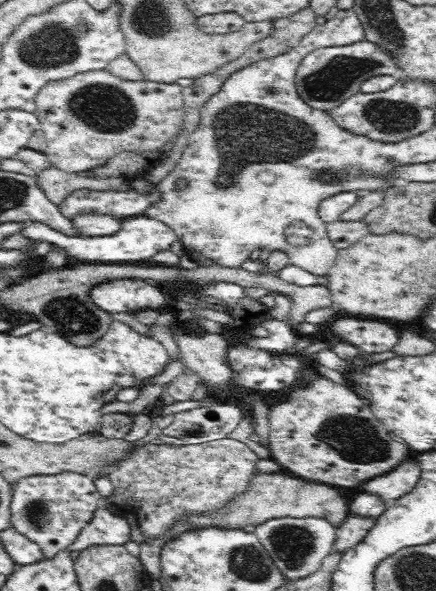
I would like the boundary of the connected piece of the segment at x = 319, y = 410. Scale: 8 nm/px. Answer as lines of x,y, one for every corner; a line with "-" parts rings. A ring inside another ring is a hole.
318,378
306,390
292,394
290,402
274,406
270,414
270,449
272,458
285,472
302,477
304,481
314,481
334,487
352,489
374,476
385,475
400,465
402,456
406,458
409,448
401,440
392,440
392,434
374,417
372,409
350,389
326,378

